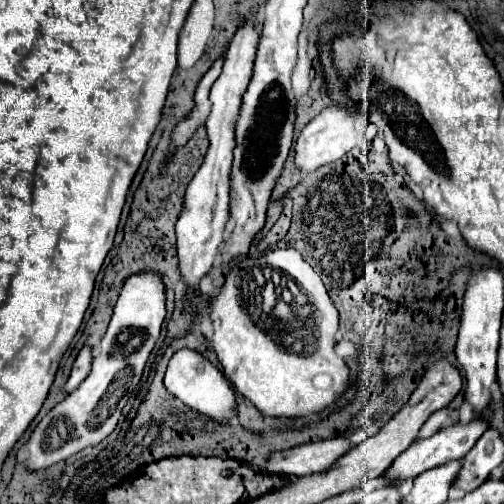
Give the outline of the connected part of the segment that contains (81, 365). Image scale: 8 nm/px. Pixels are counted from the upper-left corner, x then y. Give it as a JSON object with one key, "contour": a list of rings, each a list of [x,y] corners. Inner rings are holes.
{"contour":[[[84,347],[84,349],[78,353],[78,357],[74,359],[70,377],[68,377],[68,381],[64,383],[64,393],[72,393],[72,391],[86,379],[86,375],[90,373],[90,365],[92,365],[92,353],[90,353],[88,347]]]}

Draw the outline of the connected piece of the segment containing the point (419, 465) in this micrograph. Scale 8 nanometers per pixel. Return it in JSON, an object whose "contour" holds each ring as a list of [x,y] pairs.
{"contour":[[[474,417],[474,419],[468,421],[466,425],[454,421],[452,425],[448,425],[448,427],[440,429],[440,431],[436,431],[432,437],[414,441],[414,443],[392,463],[392,467],[388,469],[390,479],[392,479],[394,483],[402,483],[402,481],[408,481],[408,479],[416,479],[420,473],[424,473],[424,471],[428,471],[428,469],[434,469],[434,467],[438,467],[438,465],[442,465],[442,463],[446,463],[446,461],[462,459],[462,457],[474,447],[474,443],[482,437],[482,433],[484,433],[486,429],[488,429],[488,419],[484,419],[484,417],[482,417],[482,419]]]}

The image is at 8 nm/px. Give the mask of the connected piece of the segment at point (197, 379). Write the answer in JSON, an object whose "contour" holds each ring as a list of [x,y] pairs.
{"contour":[[[180,349],[168,361],[168,369],[164,373],[164,387],[180,399],[186,407],[204,413],[216,421],[226,421],[228,415],[236,411],[236,397],[230,383],[224,379],[222,371],[216,369],[202,353],[192,349]]]}

